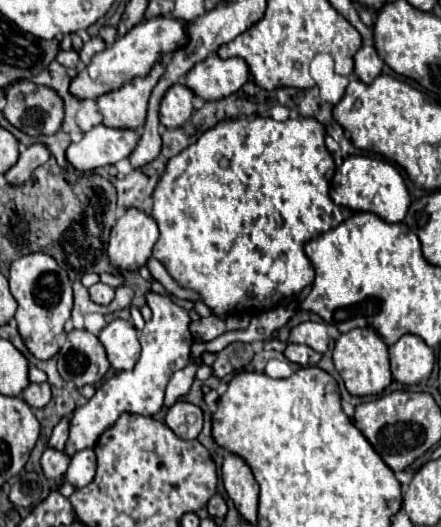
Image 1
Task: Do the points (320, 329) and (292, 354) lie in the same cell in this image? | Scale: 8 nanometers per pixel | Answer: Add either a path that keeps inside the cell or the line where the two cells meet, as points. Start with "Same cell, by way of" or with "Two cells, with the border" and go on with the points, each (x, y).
Two cells, with the border (288, 343), (304, 344), (305, 346), (310, 346), (313, 350), (315, 350), (315, 352), (320, 352), (322, 355)

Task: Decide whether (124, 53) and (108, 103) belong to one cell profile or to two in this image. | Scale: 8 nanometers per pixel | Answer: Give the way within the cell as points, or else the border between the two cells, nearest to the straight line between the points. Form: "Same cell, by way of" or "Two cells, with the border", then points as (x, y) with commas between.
Two cells, with the border (97, 100), (103, 94), (108, 94), (128, 84), (133, 78), (146, 76), (158, 61), (163, 60)

